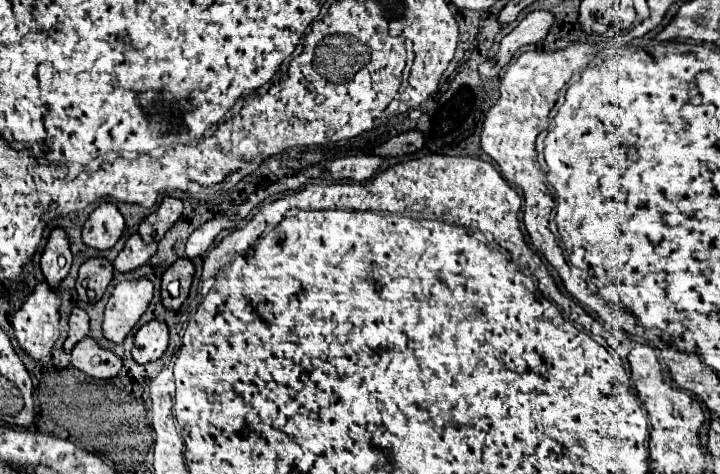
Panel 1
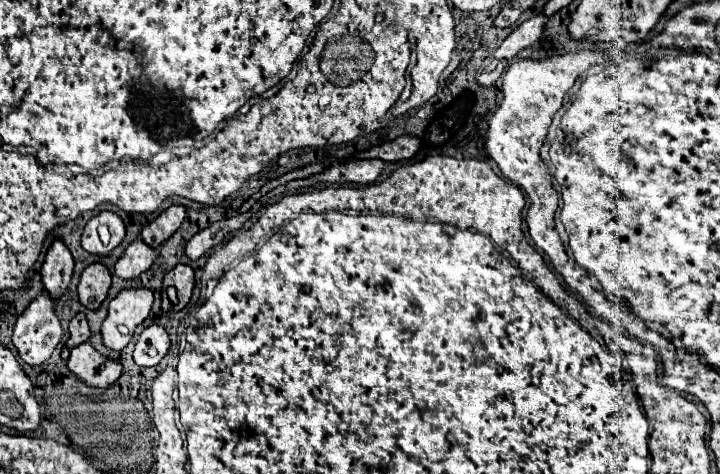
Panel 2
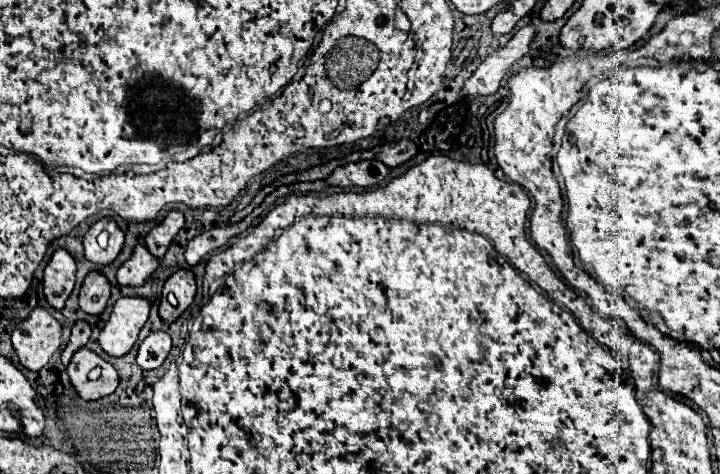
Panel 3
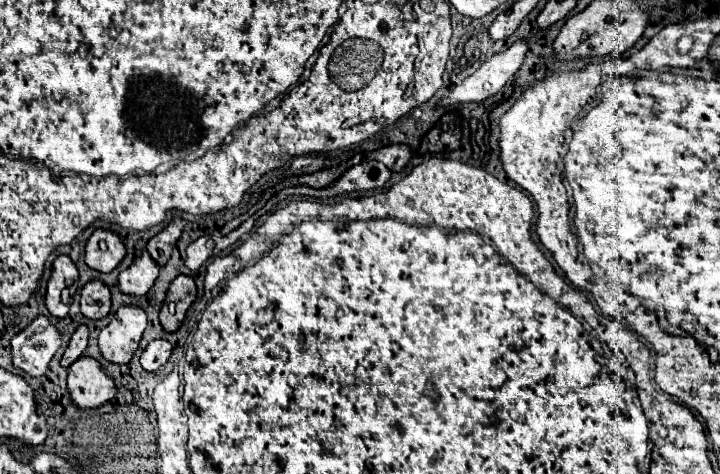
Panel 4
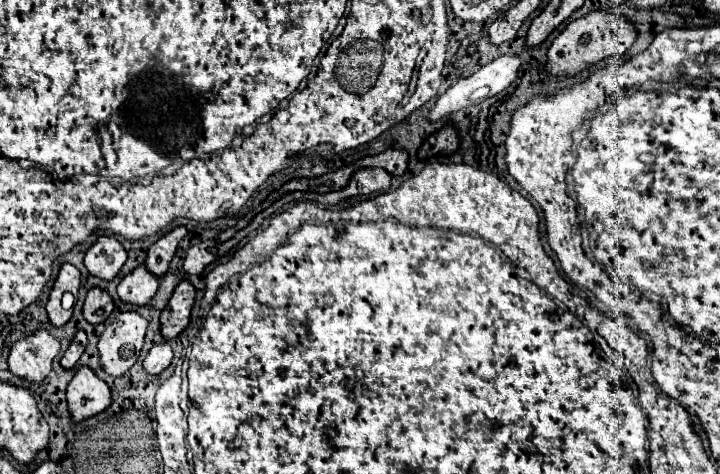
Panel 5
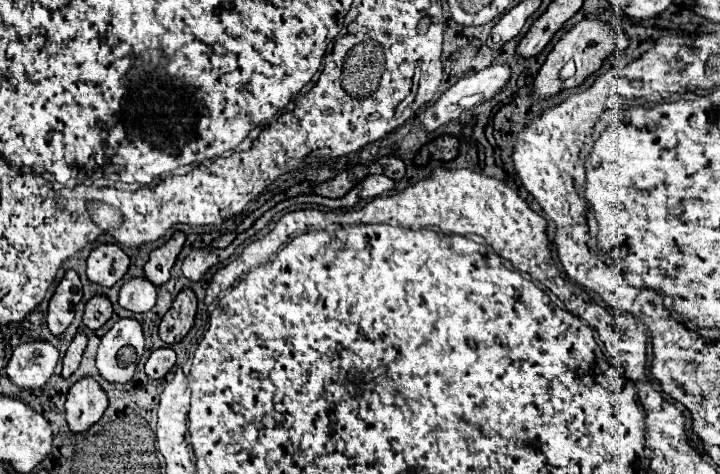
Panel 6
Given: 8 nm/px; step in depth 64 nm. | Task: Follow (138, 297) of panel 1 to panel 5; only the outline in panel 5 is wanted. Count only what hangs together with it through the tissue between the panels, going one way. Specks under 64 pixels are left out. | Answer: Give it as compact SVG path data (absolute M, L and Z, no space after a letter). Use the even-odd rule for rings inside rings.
M122 312L100 336L98 342L98 354L100 364L106 370L106 374L118 378L124 376L138 360L138 356L132 356L130 360L124 360L120 356L120 348L124 344L132 344L136 348L136 354L140 354L144 346L144 332L148 322L136 314L136 312Z

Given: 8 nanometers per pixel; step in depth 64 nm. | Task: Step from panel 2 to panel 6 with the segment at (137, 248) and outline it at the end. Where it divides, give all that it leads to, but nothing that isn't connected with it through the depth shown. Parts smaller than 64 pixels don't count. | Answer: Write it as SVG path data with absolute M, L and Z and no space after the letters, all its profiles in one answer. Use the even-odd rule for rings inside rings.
M134 278L128 280L122 288L120 288L120 300L118 304L130 312L142 314L154 308L156 304L156 286L150 284L146 278Z

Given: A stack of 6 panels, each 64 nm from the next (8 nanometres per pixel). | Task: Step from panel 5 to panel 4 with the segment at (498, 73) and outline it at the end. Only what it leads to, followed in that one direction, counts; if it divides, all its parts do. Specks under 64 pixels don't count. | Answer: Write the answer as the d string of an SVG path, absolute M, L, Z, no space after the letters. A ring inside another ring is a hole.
M516 40L508 50L486 60L472 76L468 76L464 82L454 86L438 102L438 106L444 108L444 106L454 106L464 102L480 102L494 96L518 72L518 68L524 62L524 54L526 54L526 42Z

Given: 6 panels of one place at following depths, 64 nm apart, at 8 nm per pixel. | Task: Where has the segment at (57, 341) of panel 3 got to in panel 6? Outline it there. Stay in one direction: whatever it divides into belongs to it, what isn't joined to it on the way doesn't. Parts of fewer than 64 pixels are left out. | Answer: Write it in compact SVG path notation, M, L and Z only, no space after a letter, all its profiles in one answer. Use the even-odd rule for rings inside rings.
M50 342L20 344L6 366L6 374L18 388L40 390L54 374L58 358L58 348Z

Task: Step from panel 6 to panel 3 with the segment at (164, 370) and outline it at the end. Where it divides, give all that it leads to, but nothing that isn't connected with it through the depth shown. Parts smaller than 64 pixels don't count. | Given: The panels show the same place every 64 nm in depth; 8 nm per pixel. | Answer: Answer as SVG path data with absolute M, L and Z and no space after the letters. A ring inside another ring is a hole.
M152 332L138 348L138 366L144 370L156 370L170 354L170 336L166 332Z

